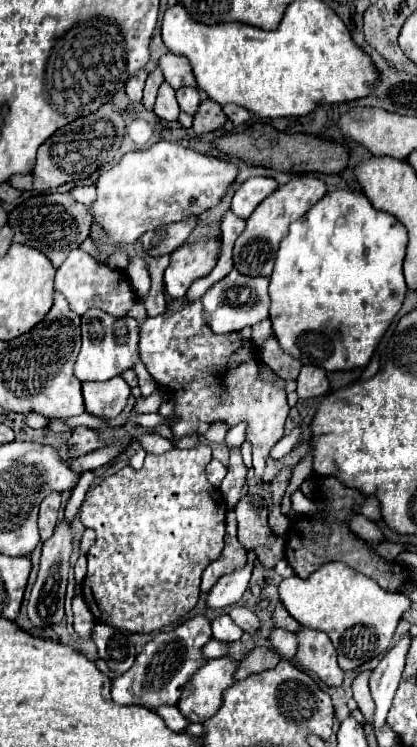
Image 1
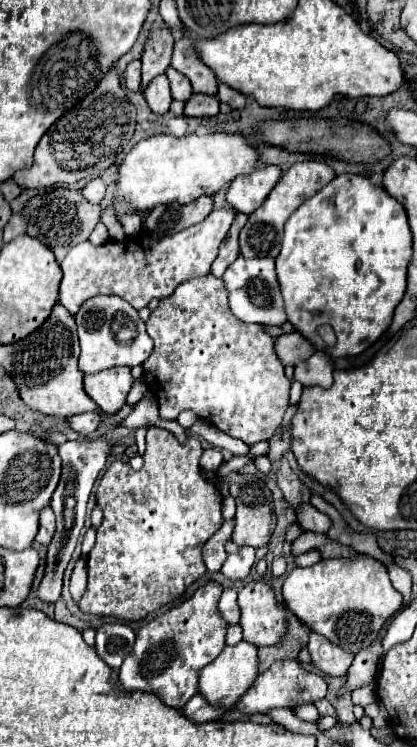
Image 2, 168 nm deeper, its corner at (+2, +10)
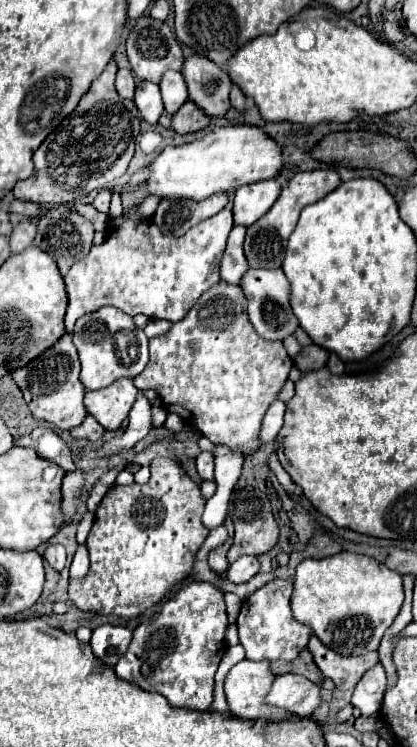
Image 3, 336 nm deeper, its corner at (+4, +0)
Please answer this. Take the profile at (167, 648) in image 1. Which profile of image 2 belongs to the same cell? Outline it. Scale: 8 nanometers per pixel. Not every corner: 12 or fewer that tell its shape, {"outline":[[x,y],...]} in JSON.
{"outline":[[219,582],[141,626],[123,688],[181,710],[225,646]]}

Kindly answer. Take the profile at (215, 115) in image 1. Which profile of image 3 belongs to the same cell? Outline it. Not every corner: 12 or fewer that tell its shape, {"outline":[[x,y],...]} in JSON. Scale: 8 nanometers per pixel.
{"outline":[[187,100],[173,114],[173,130],[189,134],[207,128],[211,118]]}

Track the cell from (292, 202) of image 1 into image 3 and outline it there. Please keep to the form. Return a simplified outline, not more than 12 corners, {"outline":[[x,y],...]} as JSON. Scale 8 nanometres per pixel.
{"outline":[[335,170],[297,172],[247,228],[251,268],[281,268],[299,212],[341,184]]}

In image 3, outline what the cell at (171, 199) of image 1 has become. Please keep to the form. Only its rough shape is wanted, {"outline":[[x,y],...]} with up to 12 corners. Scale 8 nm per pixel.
{"outline":[[215,128],[163,148],[147,194],[205,200],[275,178],[261,128]]}

